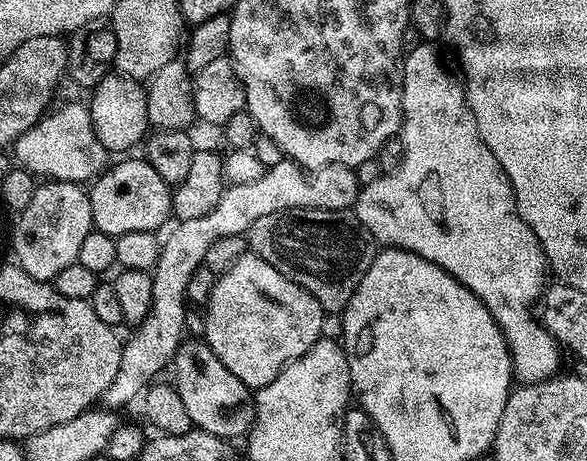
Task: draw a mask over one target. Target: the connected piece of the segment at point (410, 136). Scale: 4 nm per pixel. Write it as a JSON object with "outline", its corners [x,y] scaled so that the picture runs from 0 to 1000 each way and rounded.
{"outline":[[[719,93],[687,126],[687,351],[675,375],[651,377],[639,397],[613,408],[601,447],[603,466],[647,534],[697,540],[744,570],[744,579],[799,623],[799,631],[833,666],[840,692],[855,709],[871,755],[876,816],[891,831],[932,826],[954,807],[956,757],[908,690],[906,677],[901,679],[935,601],[932,557],[881,458],[874,406],[853,354],[847,354],[840,328],[826,319],[813,284],[813,258],[806,258],[796,230],[790,187],[768,169],[741,104],[739,95]]]}

